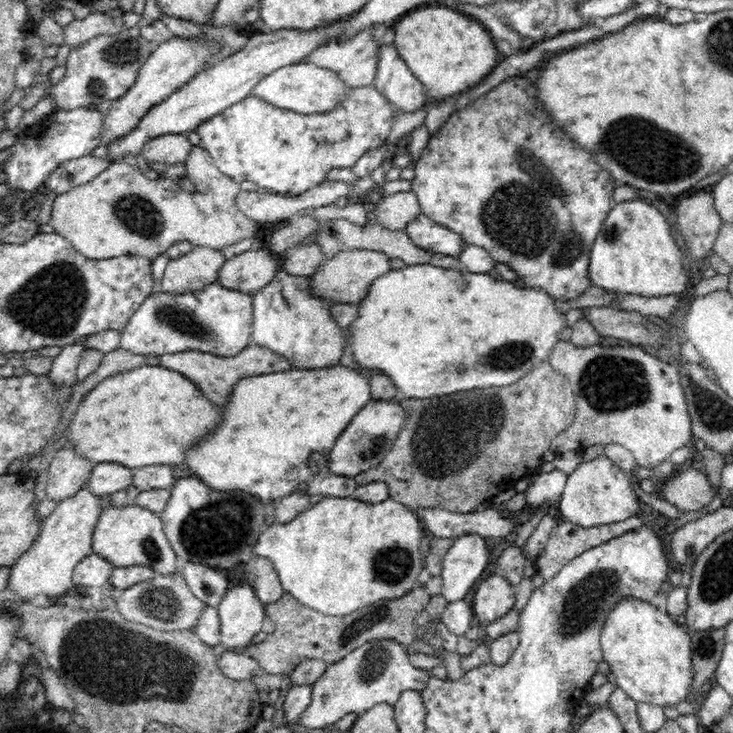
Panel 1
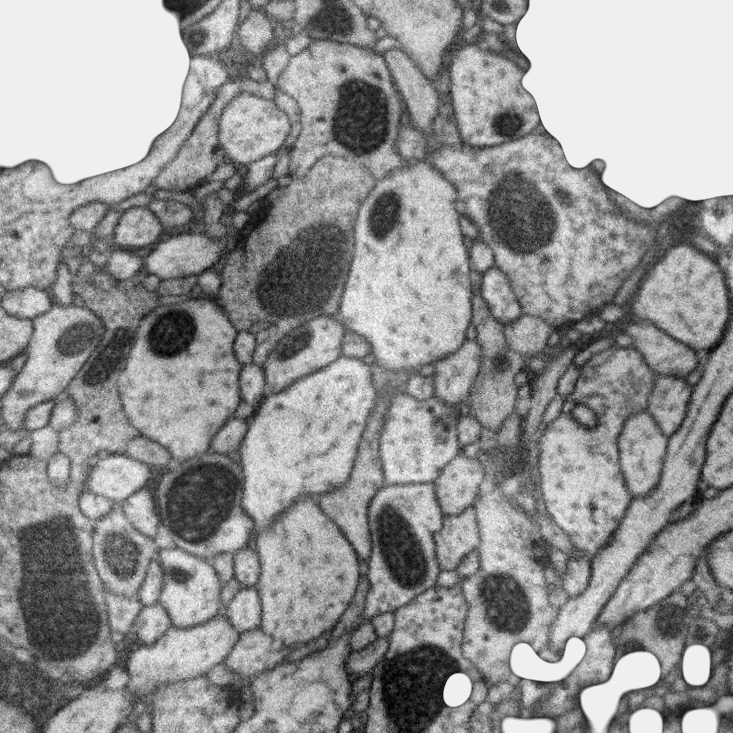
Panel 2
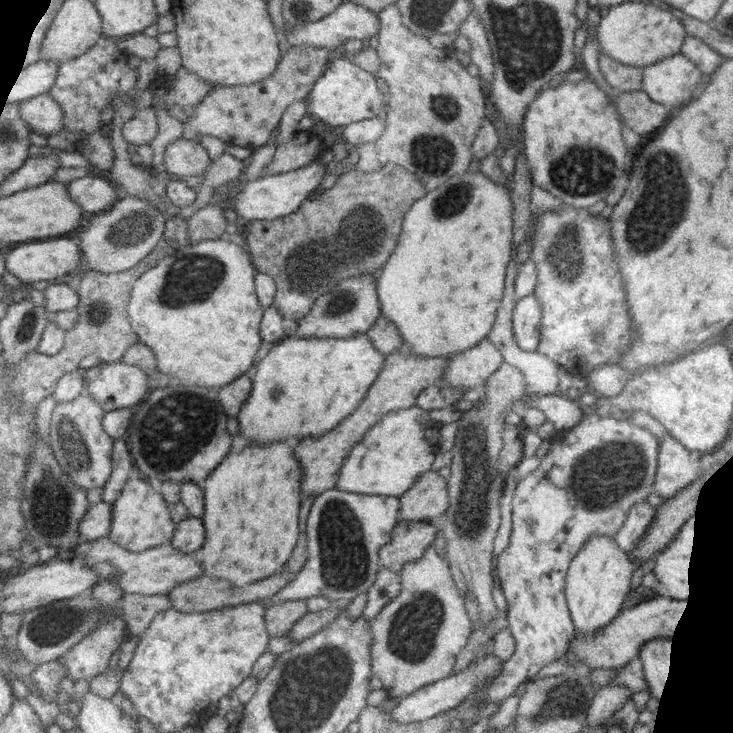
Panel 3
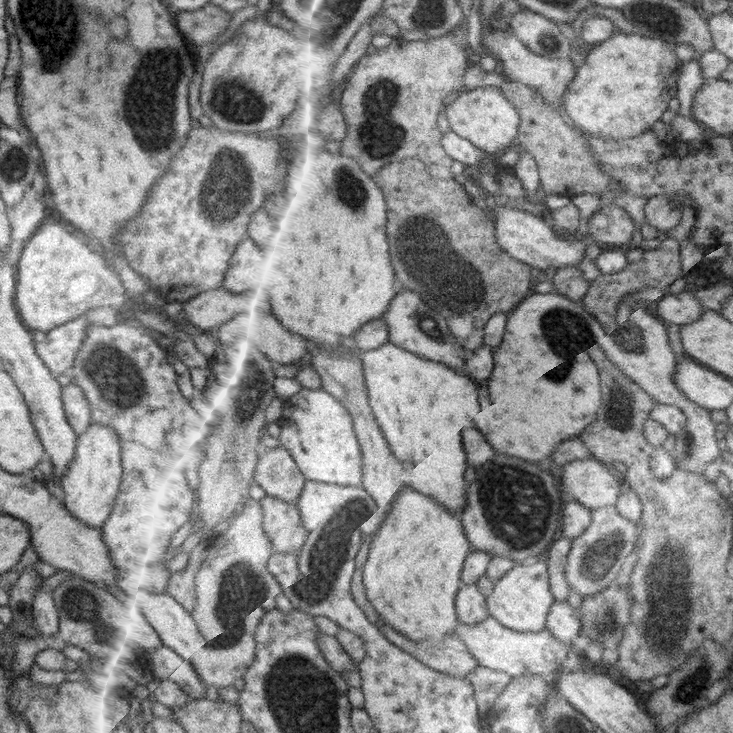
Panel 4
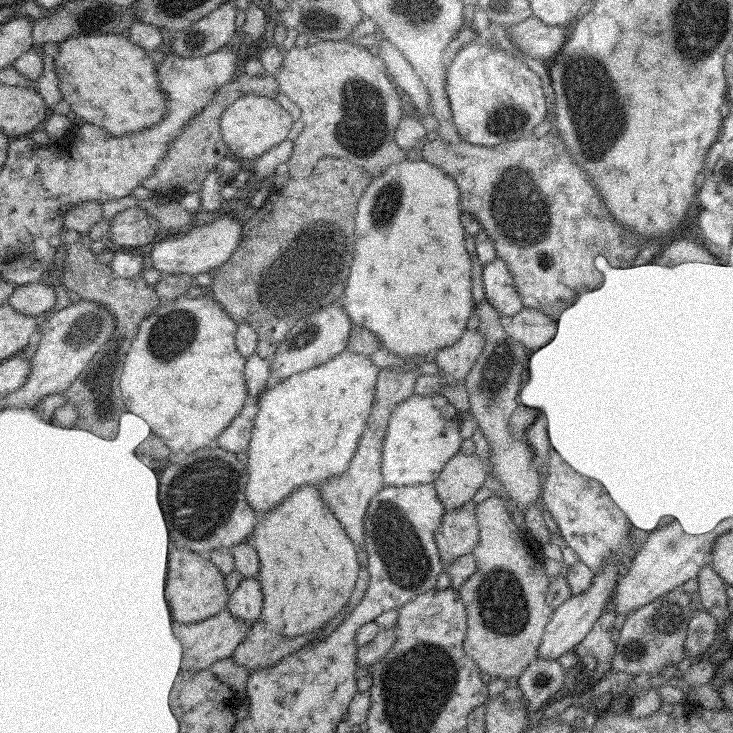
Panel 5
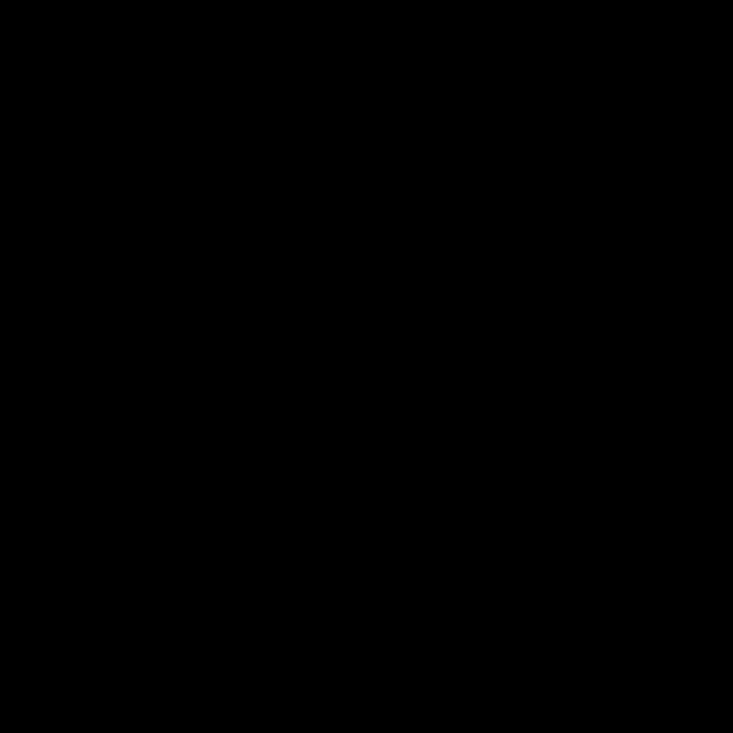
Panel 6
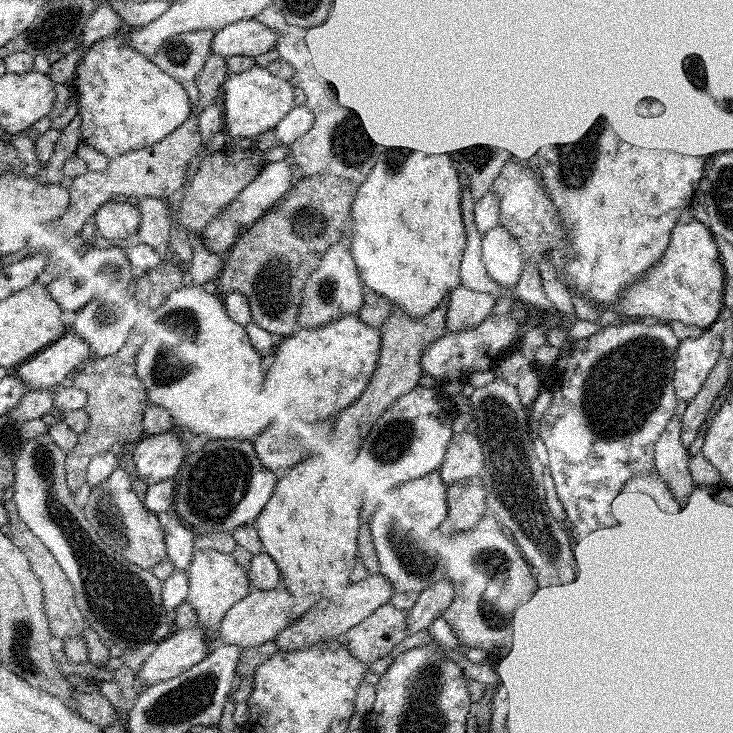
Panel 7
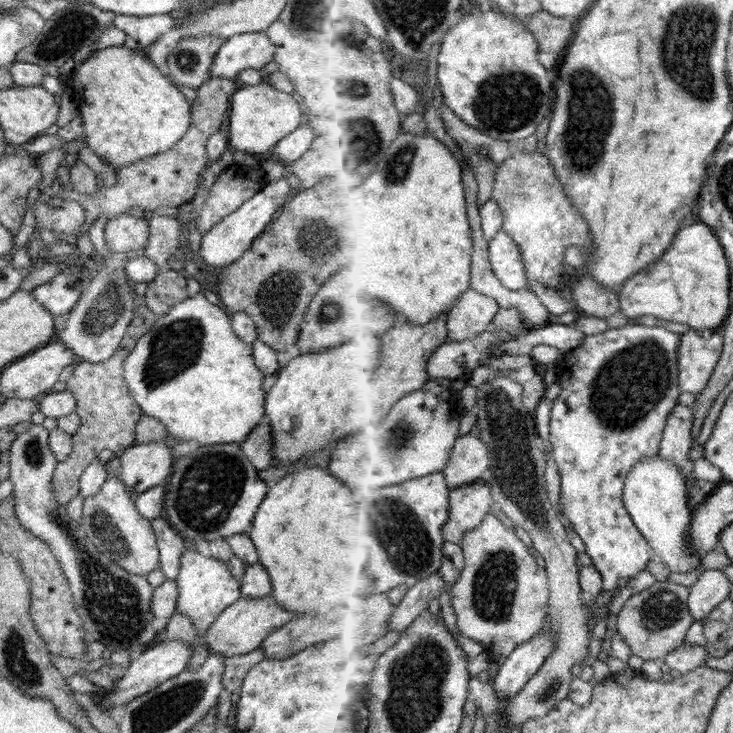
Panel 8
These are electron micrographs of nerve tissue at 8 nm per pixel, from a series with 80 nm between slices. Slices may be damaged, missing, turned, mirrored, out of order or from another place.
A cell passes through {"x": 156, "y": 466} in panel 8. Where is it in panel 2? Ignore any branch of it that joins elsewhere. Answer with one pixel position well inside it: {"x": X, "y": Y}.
{"x": 118, "y": 477}

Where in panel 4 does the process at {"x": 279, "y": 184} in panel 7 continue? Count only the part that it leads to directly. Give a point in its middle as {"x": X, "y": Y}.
{"x": 529, "y": 240}

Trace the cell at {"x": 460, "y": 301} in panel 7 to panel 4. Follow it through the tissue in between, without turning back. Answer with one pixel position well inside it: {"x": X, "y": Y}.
{"x": 282, "y": 348}

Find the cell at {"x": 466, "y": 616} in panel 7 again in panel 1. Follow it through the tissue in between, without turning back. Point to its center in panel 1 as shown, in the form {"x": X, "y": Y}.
{"x": 121, "y": 211}

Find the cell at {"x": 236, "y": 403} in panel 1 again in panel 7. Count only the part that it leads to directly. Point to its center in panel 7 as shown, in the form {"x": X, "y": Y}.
{"x": 321, "y": 371}

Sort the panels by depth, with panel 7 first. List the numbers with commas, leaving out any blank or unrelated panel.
7, 8, 3, 4, 5, 2, 1

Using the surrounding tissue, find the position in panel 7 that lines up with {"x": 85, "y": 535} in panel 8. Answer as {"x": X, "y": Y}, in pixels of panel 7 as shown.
{"x": 91, "y": 533}

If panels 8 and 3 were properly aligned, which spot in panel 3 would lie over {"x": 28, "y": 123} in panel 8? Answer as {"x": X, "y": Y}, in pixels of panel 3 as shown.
{"x": 127, "y": 20}

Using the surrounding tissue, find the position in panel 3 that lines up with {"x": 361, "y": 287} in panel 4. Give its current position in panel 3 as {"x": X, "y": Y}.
{"x": 404, "y": 298}

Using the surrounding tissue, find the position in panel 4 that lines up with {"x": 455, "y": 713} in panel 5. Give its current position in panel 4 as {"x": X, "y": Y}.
{"x": 265, "y": 726}

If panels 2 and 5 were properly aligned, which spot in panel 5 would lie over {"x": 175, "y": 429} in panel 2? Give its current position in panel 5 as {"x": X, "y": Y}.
{"x": 175, "y": 429}

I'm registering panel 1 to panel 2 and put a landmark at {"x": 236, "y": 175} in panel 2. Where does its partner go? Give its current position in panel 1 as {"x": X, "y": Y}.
{"x": 551, "y": 506}

